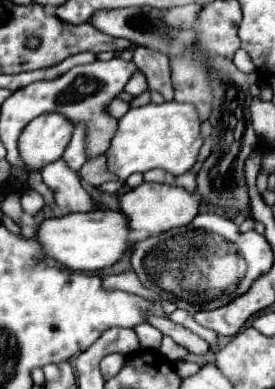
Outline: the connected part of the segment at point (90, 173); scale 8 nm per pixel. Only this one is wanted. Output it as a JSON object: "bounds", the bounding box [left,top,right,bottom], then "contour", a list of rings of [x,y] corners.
{"bounds":[80,155,116,187],"contour":[[[98,155],[92,161],[88,161],[80,169],[80,177],[82,177],[82,181],[86,185],[92,185],[92,187],[100,187],[106,181],[116,181],[116,175],[114,173],[108,173],[104,169],[104,155]]]}

